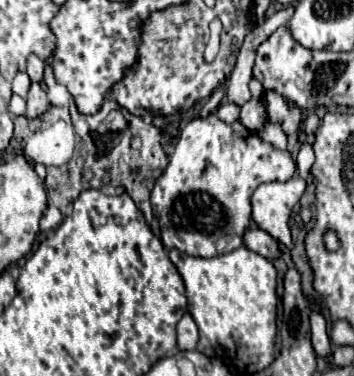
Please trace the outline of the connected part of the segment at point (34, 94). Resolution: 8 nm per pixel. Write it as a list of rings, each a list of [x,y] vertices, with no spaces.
[[[36,81],[30,85],[30,91],[28,91],[26,101],[28,101],[28,111],[26,111],[26,117],[28,117],[28,119],[34,119],[34,117],[42,115],[42,113],[50,107],[50,103],[48,103],[48,99],[46,99],[46,91],[44,91],[42,85],[36,83]]]

